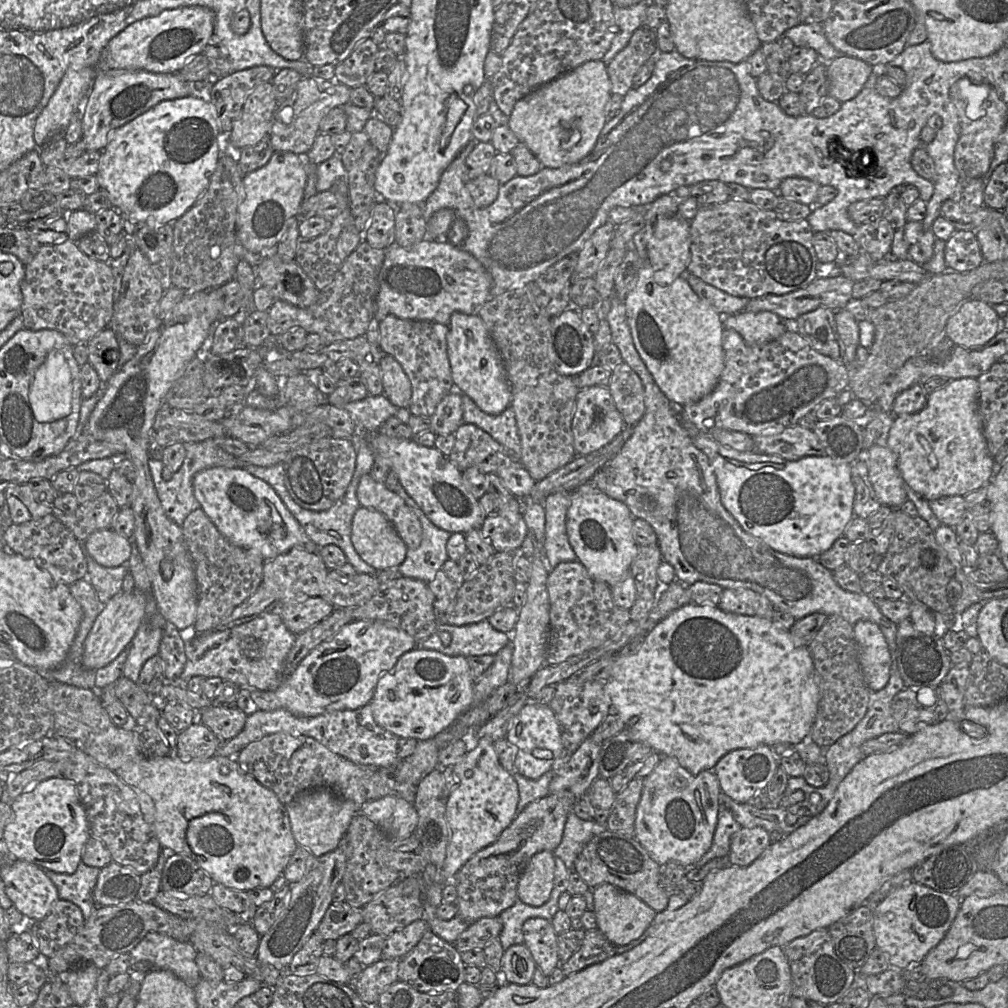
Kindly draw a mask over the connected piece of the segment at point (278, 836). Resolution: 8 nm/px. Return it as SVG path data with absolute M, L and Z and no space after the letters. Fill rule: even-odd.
M215 754L208 759L192 759L188 762L183 762L177 757L177 755L176 757L142 757L140 759L132 759L126 762L120 768L118 768L115 773L124 783L130 785L136 790L142 791L151 798L155 809L152 829L154 830L162 848L164 850L172 850L174 853L186 854L192 857L198 862L199 866L211 877L214 883L219 883L228 888L245 892L255 888L269 888L273 882L283 874L285 867L287 866L298 846L292 834L289 816L285 808L286 805L283 805L280 802L273 791L261 785L249 774L243 772L234 757L223 757Z

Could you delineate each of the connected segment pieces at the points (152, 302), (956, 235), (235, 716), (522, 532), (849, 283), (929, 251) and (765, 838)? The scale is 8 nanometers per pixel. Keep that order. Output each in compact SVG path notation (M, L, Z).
M134 246L122 275L119 299L116 302L114 300L114 314L109 327L114 332L120 332L122 337L130 344L136 347L140 346L148 334L162 323L162 320L158 318L158 310L164 292L165 290L156 278L150 262Z
M957 229L945 243L945 263L950 272L966 273L984 263L975 231Z
M212 703L195 713L200 715L200 723L208 727L216 736L226 740L234 738L243 729L247 714L231 706Z
M502 515L486 516L480 527L482 536L490 542L496 552L520 551L528 529L524 519L511 524Z
M820 276L816 278L805 288L796 290L783 295L766 295L763 297L752 298L745 306L743 311L761 312L769 311L782 320L796 320L799 316L813 311L820 307L829 308L831 310L842 309L852 298L852 289L854 281L843 276Z
M906 218L905 238L908 243L908 258L924 265L934 253L935 236L931 229L925 228L923 221L908 221Z
M742 827L730 840L731 865L748 866L758 859L771 845L769 833L761 827Z

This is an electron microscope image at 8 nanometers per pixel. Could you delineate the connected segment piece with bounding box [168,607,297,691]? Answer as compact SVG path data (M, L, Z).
M276 607L270 608L269 611L261 613L259 616L252 619L251 621L241 624L239 626L235 626L235 627L225 630L225 631L197 632L196 635L192 639L185 642L186 664L185 664L184 670L183 670L180 678L178 678L175 681L168 682L168 683L175 685L175 686L186 687L186 684L190 680L191 677L199 675L199 676L204 676L206 678L219 677L223 680L227 680L227 681L237 684L240 688L256 688L261 691L276 690L283 683L283 664L285 662L288 652L290 651L293 644L295 643L297 636L294 635L293 633L291 633L286 628L286 626L284 625L284 623L282 621L282 618L280 617L279 614L275 613L275 611L276 611Z

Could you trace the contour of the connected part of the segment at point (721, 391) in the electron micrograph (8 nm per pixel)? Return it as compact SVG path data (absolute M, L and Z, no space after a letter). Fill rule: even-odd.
M725 329L722 336L724 368L715 388L697 402L680 407L681 415L704 432L726 429L754 436L780 434L788 427L798 425L800 419L823 401L848 388L848 366L813 349L794 331L785 331L779 338L766 343L751 344L732 329Z

